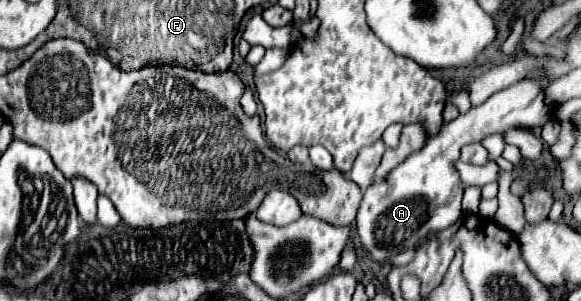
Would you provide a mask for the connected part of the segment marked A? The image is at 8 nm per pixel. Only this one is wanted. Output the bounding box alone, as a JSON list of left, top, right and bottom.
[356,78,550,262]

